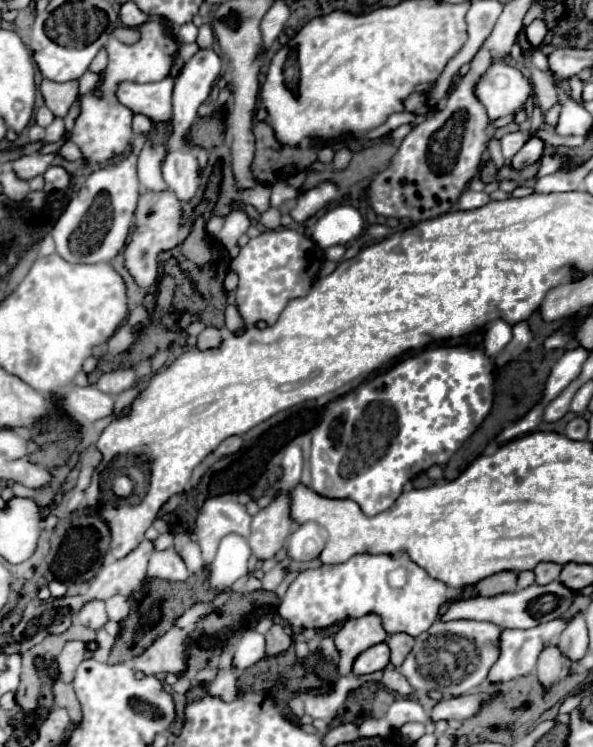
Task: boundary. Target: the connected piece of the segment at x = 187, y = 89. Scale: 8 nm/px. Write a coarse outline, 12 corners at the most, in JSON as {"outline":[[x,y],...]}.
{"outline":[[213,49],[197,51],[175,79],[173,133],[185,137],[221,73]]}

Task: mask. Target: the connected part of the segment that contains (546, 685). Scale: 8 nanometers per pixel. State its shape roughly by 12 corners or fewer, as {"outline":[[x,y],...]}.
{"outline":[[557,647],[537,661],[537,679],[545,691],[563,675],[565,661]]}

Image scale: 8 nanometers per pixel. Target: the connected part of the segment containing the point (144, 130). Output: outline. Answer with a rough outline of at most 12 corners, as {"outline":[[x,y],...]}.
{"outline":[[145,115],[133,117],[133,133],[149,135],[153,123]]}

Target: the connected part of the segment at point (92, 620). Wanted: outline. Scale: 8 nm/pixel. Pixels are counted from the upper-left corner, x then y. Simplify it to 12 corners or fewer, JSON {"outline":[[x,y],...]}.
{"outline":[[91,601],[77,615],[77,623],[101,629],[109,617],[105,601]]}

